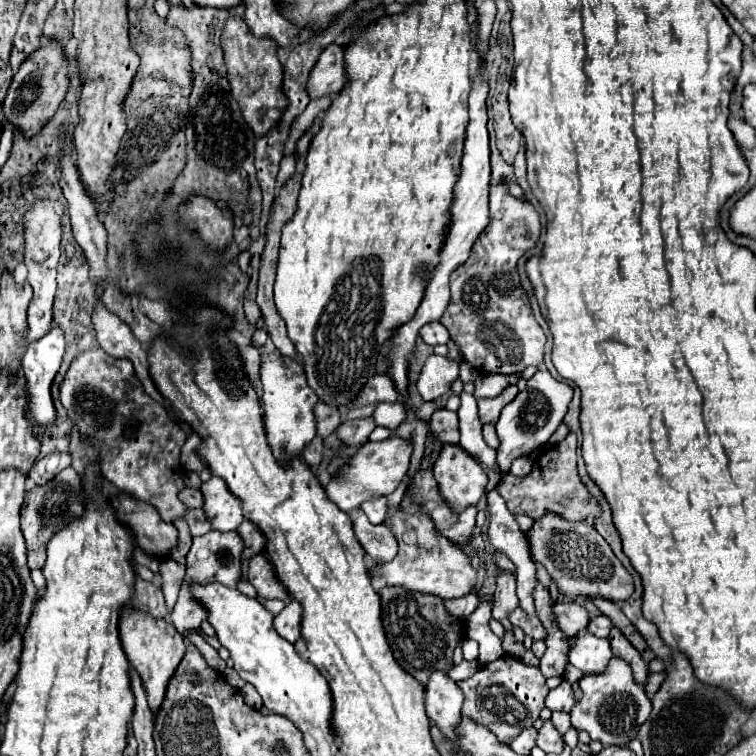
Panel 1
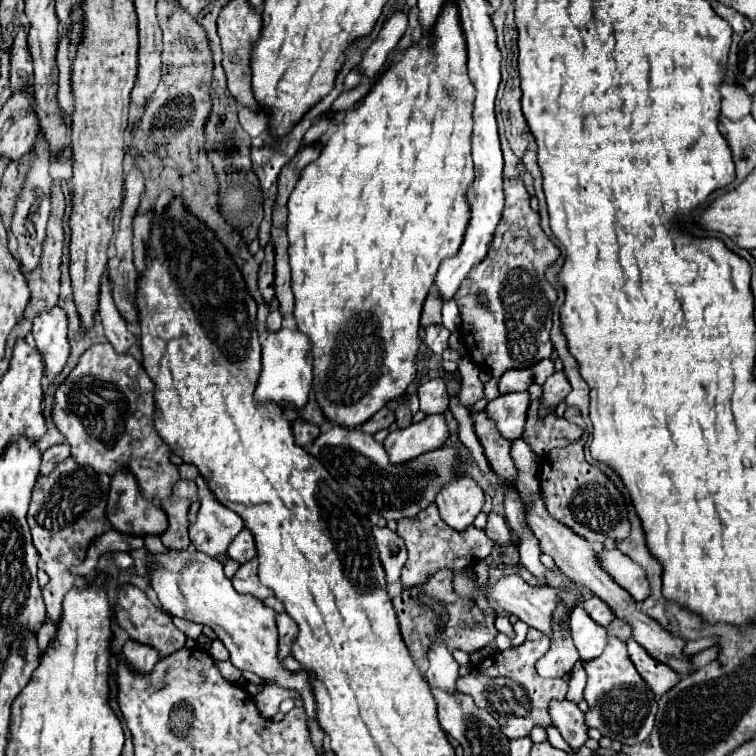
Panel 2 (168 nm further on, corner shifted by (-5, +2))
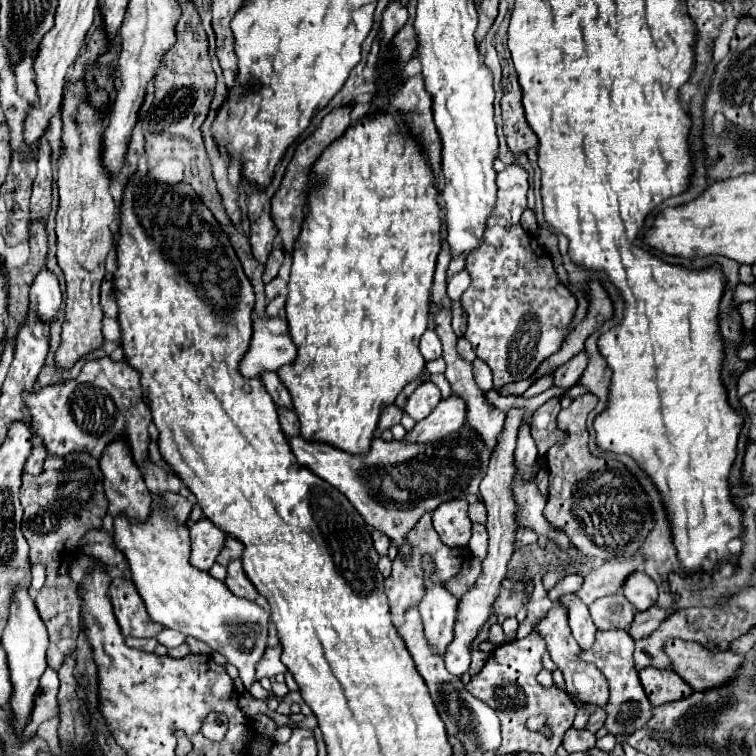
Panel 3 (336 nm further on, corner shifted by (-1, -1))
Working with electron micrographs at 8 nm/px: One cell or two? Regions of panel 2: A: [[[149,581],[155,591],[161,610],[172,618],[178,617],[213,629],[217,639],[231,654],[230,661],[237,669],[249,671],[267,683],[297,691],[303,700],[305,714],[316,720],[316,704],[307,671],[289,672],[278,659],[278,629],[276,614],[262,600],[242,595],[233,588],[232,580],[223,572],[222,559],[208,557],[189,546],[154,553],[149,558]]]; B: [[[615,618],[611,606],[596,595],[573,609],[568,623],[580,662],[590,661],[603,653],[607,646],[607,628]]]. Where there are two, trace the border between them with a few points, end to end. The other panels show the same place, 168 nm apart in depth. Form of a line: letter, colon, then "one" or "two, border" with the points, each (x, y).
A: one
B: two, border (582, 605), (594, 620), (606, 628)

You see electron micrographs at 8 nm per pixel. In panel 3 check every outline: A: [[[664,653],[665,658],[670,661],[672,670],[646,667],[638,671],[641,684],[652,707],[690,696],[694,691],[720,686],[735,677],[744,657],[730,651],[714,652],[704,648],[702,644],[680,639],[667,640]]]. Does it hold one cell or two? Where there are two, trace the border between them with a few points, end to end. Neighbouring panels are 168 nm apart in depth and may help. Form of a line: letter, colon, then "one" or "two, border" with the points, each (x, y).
A: two, border (672, 668), (683, 680), (693, 691)

